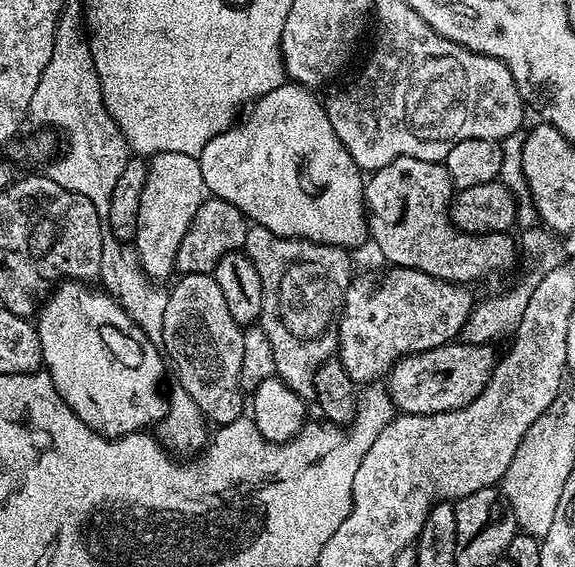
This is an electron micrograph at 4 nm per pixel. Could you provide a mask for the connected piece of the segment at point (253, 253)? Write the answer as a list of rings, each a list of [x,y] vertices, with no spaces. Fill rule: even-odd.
[[[250,227],[243,249],[251,258],[255,270],[259,270],[259,282],[263,286],[263,306],[259,327],[271,342],[275,358],[275,376],[301,396],[305,402],[315,397],[315,372],[323,362],[334,359],[341,325],[341,311],[345,305],[345,289],[355,275],[350,249],[334,244],[316,244],[310,240],[296,240],[271,234],[271,230]]]

